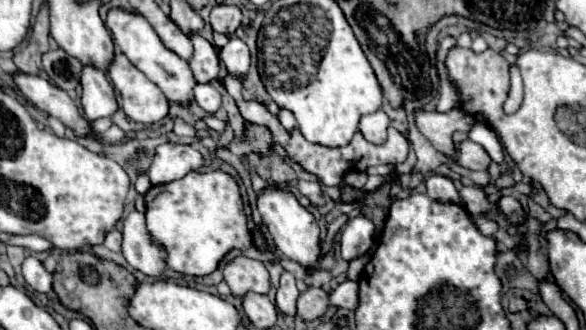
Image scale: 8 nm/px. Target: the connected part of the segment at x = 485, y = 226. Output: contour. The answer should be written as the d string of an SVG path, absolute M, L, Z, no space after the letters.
M470 215L472 221L478 229L480 229L481 233L486 233L486 235L494 235L498 230L498 224L492 219L486 219L486 217L474 217L474 215Z

